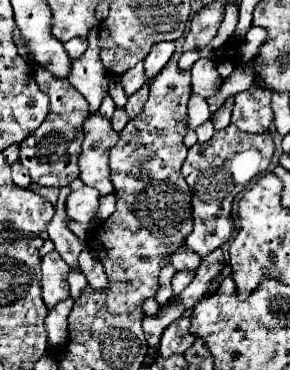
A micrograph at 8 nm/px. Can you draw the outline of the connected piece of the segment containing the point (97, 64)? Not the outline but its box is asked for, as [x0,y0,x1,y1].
[67,29,109,113]

